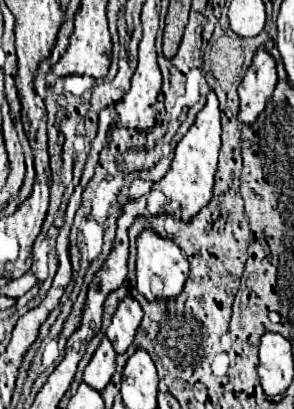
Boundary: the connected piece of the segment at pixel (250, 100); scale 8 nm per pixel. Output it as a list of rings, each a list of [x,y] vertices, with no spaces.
[[[259,48],[253,56],[253,62],[239,84],[239,114],[237,120],[243,124],[253,124],[269,98],[273,96],[273,88],[277,84],[277,68],[271,54],[265,48]]]

